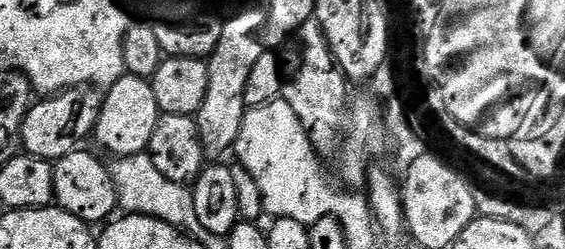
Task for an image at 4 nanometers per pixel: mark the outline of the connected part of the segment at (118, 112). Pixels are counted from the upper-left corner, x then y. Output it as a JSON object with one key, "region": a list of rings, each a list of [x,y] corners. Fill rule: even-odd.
{"region":[[[124,75],[113,83],[111,88],[102,94],[103,106],[95,124],[93,141],[96,141],[112,158],[136,157],[139,153],[147,153],[149,143],[153,139],[153,131],[157,131],[157,123],[161,116],[157,95],[153,95],[153,87],[146,77]]]}

